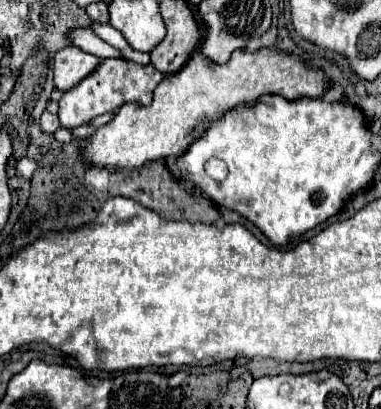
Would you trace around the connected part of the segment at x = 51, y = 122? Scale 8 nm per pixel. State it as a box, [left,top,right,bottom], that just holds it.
[40,111,60,133]

